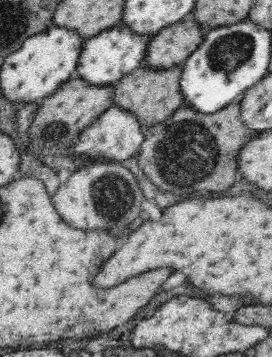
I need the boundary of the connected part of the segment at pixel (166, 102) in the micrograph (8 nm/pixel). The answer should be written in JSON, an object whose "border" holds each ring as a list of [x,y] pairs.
{"border":[[[182,64],[170,67],[170,69],[154,69],[142,65],[114,83],[113,103],[131,111],[142,121],[142,126],[145,128],[156,126],[170,117],[177,109],[186,105],[185,97],[180,89],[182,70]]]}

